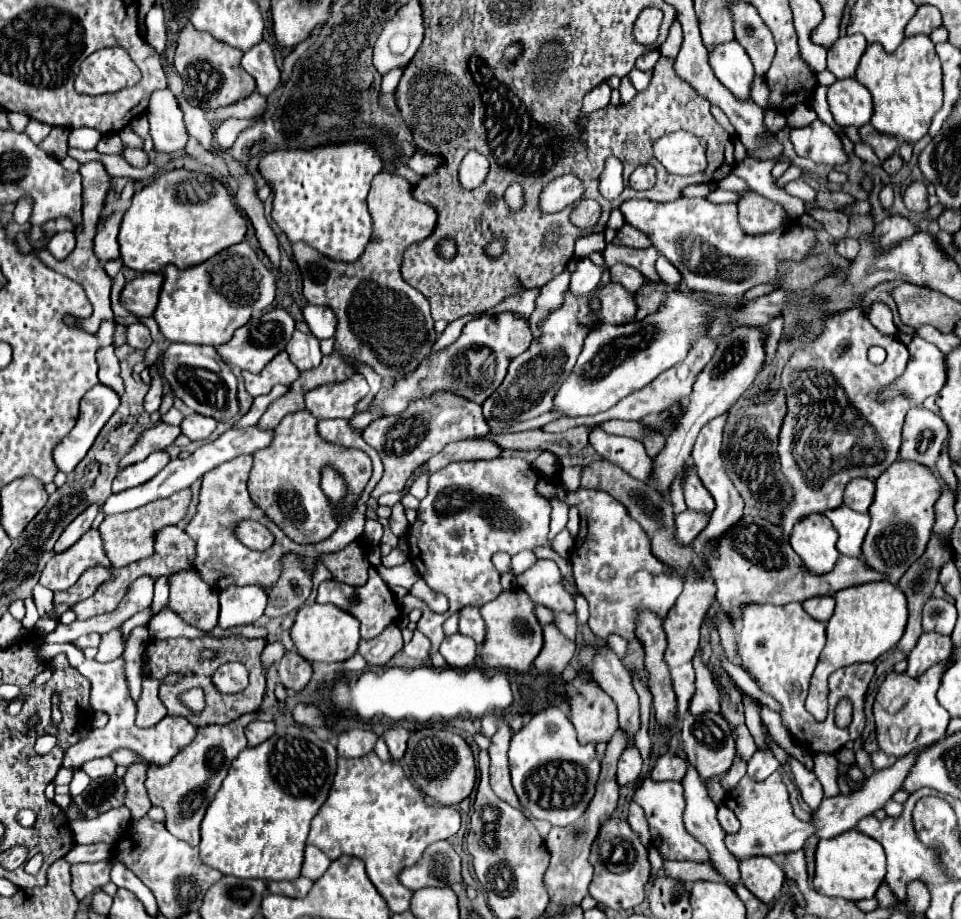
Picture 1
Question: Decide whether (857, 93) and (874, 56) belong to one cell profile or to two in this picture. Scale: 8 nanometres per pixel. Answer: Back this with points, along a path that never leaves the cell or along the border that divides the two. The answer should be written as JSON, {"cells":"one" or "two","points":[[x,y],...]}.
{"cells":"two","points":[[855,77],[858,82],[861,82],[870,90],[872,95],[874,115],[872,116],[871,123]]}

